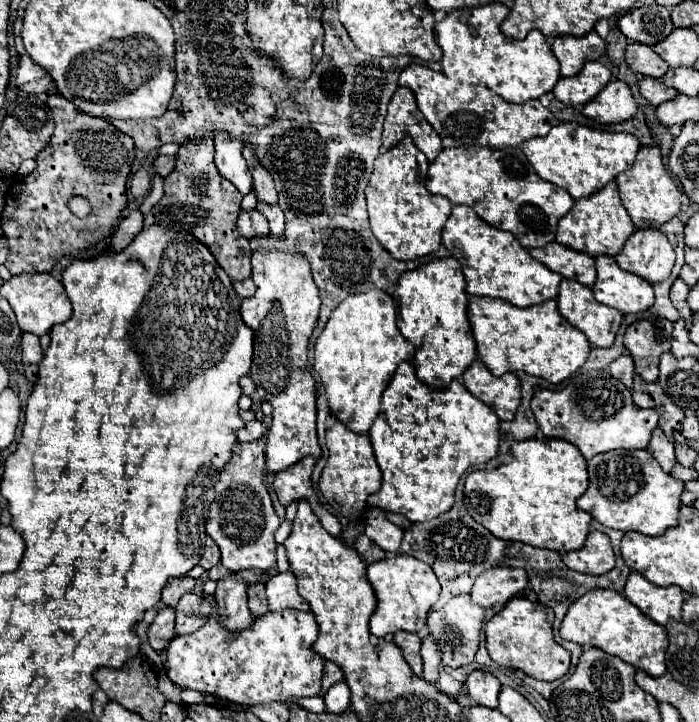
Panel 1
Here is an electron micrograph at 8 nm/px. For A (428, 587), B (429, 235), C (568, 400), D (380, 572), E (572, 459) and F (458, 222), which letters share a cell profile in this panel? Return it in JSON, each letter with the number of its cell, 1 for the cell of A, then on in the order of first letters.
{"A":1,"B":2,"C":3,"D":1,"E":4,"F":5}

